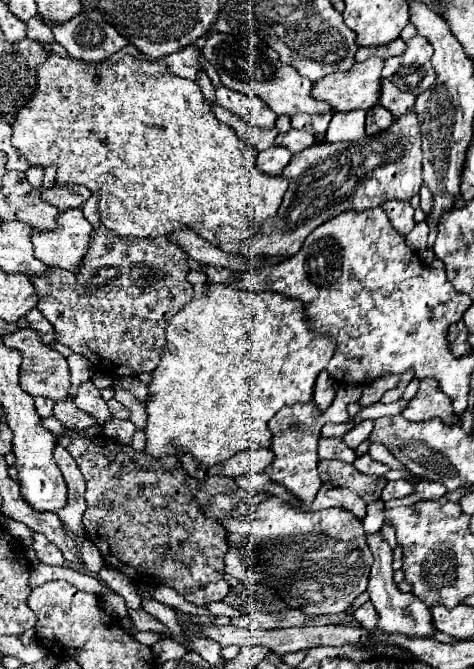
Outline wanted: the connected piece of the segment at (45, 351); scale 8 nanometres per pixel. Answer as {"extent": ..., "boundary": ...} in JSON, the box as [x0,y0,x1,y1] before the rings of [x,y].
{"extent":[4,328,70,402],"boundary":[[[20,328],[16,334],[6,336],[4,342],[22,352],[24,360],[22,360],[22,366],[20,366],[20,384],[22,384],[24,392],[28,392],[34,398],[36,396],[44,396],[44,398],[50,398],[54,402],[68,400],[68,390],[70,390],[70,368],[68,368],[68,362],[66,362],[66,358],[60,352],[56,352],[54,348],[44,344],[36,330]]]}

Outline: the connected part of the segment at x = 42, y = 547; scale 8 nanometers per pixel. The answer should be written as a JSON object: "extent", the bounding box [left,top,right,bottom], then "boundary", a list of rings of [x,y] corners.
{"extent":[32,532,64,566],"boundary":[[[40,532],[32,534],[32,548],[36,550],[40,562],[50,564],[50,566],[64,564],[64,556],[58,550],[58,546],[52,546],[52,542],[48,538],[44,538],[44,534],[40,534]]]}

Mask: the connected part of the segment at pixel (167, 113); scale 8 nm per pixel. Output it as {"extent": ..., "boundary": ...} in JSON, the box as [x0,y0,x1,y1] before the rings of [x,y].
{"extent":[12,54,288,252],"boundary":[[[50,54],[50,58],[40,64],[38,68],[38,90],[34,92],[34,98],[18,112],[16,122],[12,124],[12,146],[20,156],[28,160],[32,166],[56,166],[58,176],[56,184],[58,186],[70,186],[70,184],[82,184],[86,186],[92,194],[100,198],[98,210],[100,210],[100,220],[102,224],[118,232],[120,236],[138,236],[138,238],[156,238],[156,236],[170,236],[172,232],[178,232],[182,228],[194,230],[200,238],[208,240],[210,244],[222,248],[224,252],[240,252],[244,240],[252,238],[256,232],[260,232],[262,224],[268,218],[274,218],[280,204],[282,196],[288,188],[288,178],[284,176],[268,176],[258,170],[256,166],[256,150],[248,144],[244,144],[236,132],[226,126],[224,122],[216,120],[216,116],[210,110],[210,104],[202,96],[202,90],[196,82],[174,76],[162,62],[148,62],[148,60],[136,60],[132,56],[124,56],[118,60],[114,66],[94,66],[94,64],[82,64],[78,60],[70,58],[60,58],[56,54]]]}

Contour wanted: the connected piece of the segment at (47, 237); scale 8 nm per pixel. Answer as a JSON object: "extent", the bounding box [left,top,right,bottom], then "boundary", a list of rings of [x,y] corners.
{"extent":[34,210,92,272],"boundary":[[[68,210],[60,214],[60,224],[52,232],[34,230],[34,252],[38,260],[48,266],[80,272],[84,256],[92,242],[92,224],[84,218],[82,210]]]}

